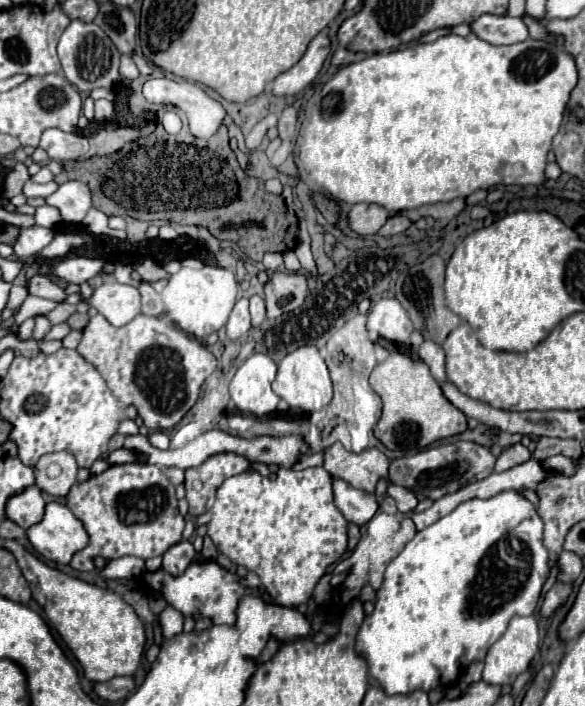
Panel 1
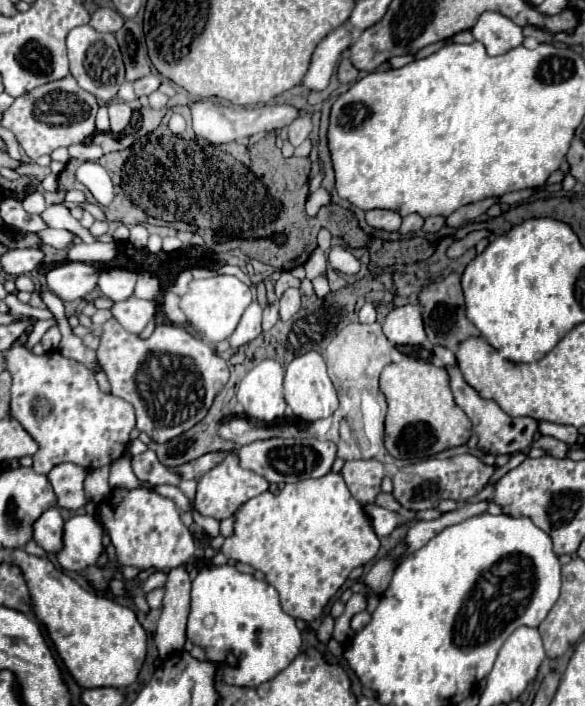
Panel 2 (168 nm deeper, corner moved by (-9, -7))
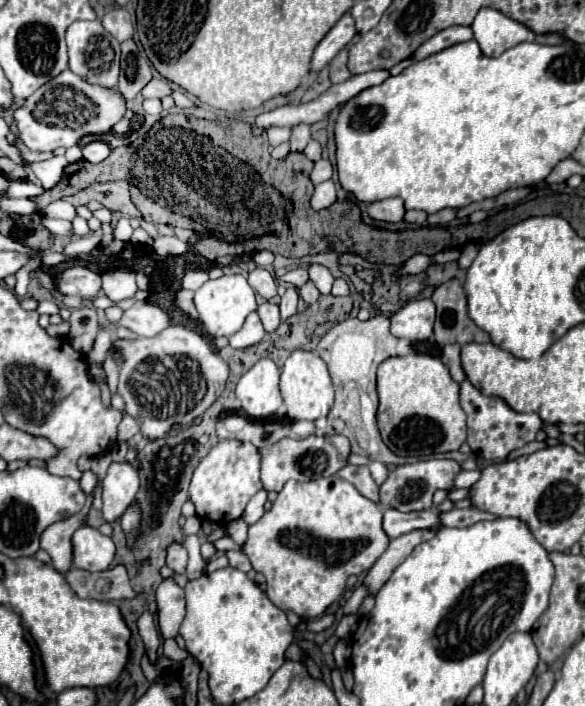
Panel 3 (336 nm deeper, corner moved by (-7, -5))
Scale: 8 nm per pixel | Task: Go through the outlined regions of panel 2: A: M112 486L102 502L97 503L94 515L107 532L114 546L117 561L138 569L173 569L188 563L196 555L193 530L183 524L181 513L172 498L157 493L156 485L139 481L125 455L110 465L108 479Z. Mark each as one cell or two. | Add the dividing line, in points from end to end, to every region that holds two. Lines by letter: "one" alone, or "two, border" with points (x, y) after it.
A: two, border (142, 482), (135, 487), (112, 488)

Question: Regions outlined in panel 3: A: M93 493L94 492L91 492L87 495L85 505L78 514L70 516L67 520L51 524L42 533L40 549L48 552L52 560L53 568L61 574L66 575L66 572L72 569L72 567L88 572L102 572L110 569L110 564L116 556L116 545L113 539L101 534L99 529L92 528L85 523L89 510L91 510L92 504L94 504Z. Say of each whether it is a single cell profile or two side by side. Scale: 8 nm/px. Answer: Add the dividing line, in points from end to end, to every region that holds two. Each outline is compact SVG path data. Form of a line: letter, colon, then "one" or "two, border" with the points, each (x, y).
A: two, border (86, 525), (82, 525), (71, 537), (72, 566)

